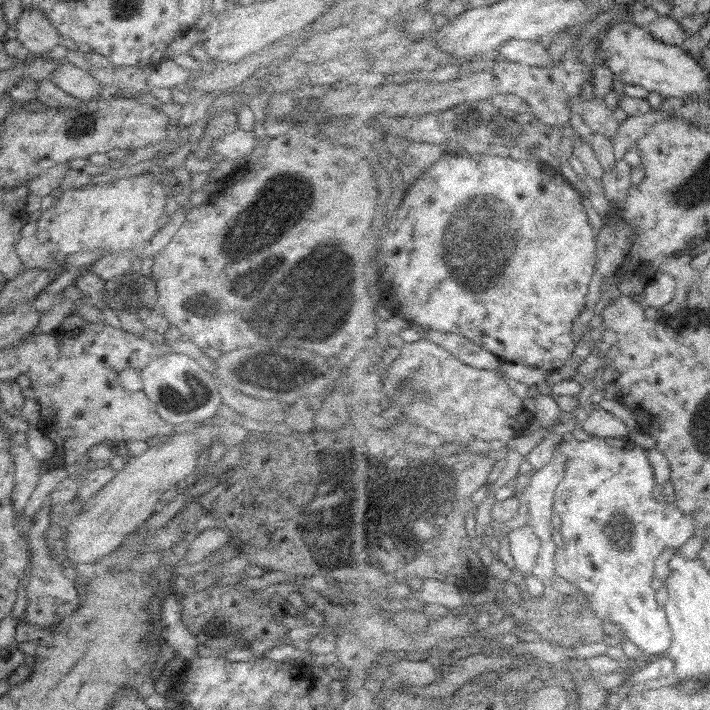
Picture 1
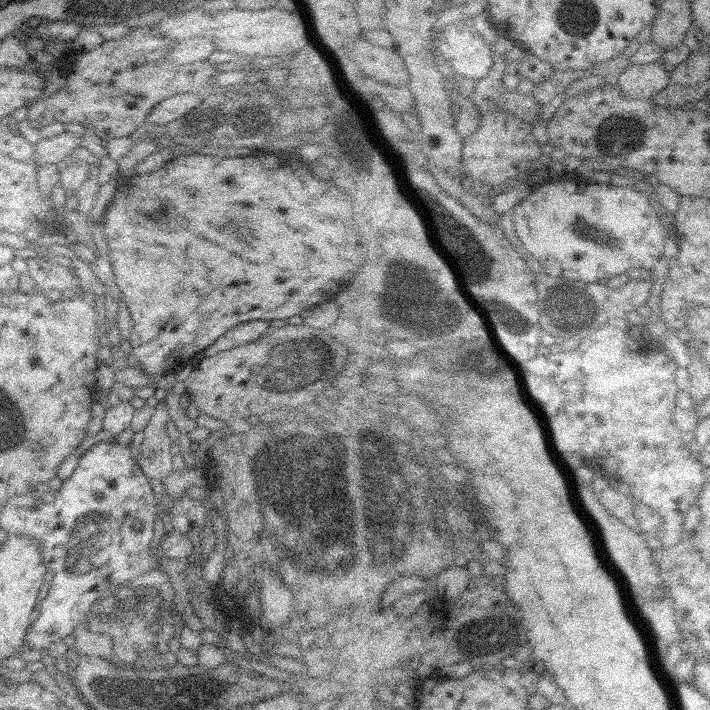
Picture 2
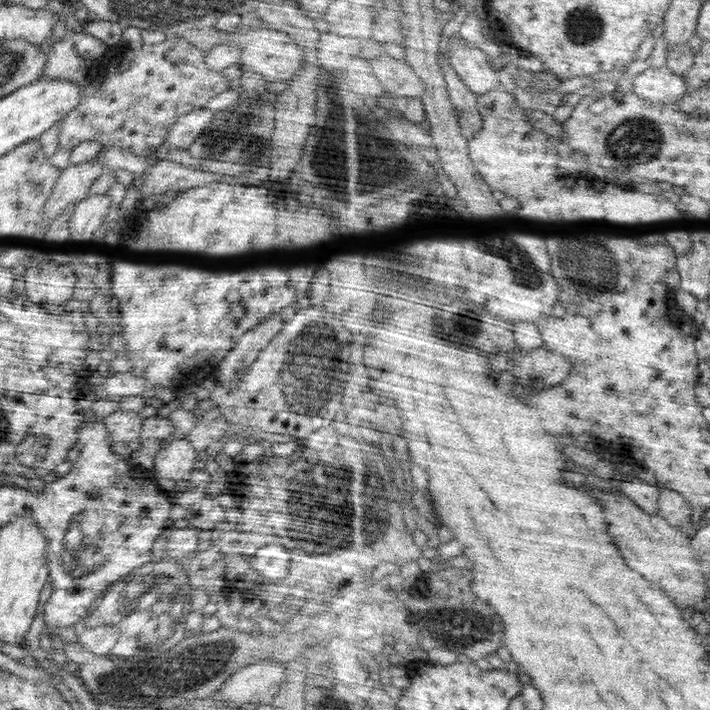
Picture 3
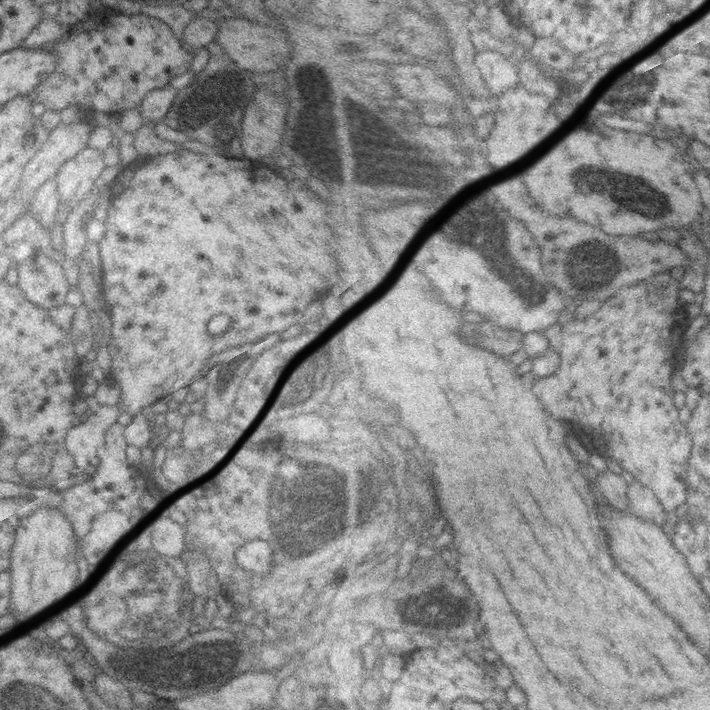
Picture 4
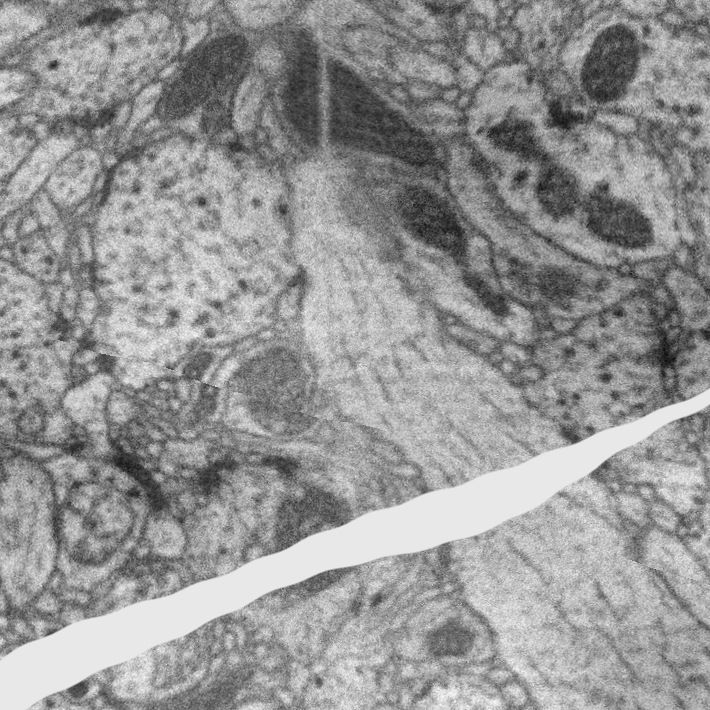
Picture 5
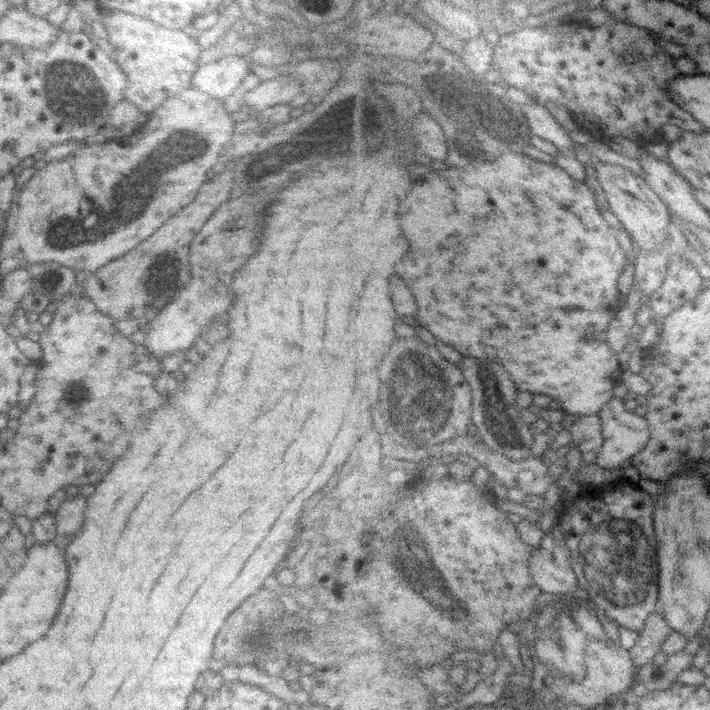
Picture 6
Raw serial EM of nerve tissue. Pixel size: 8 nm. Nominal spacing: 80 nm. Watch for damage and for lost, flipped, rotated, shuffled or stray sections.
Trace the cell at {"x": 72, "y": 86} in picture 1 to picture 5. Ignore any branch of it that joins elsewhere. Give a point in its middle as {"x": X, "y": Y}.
{"x": 645, "y": 0}

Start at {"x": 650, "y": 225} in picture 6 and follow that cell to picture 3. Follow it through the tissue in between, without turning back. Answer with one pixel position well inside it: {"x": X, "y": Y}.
{"x": 88, "y": 214}

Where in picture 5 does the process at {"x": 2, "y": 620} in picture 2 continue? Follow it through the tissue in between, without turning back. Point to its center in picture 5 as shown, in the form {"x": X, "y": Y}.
{"x": 25, "y": 542}

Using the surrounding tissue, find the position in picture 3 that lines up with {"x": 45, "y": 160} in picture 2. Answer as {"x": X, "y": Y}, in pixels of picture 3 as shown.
{"x": 70, "y": 189}

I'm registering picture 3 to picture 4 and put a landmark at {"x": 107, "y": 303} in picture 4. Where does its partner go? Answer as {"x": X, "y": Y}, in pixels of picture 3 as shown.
{"x": 114, "y": 298}

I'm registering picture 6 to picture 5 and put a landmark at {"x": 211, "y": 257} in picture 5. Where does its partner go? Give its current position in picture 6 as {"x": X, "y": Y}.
{"x": 484, "y": 265}

